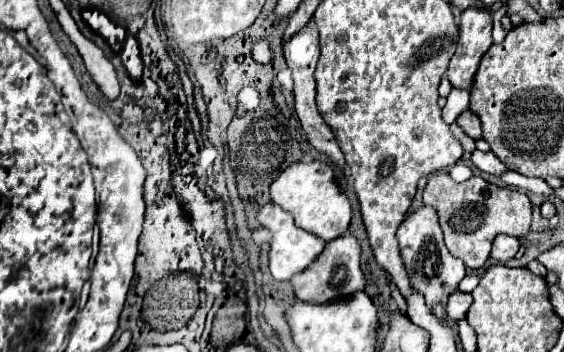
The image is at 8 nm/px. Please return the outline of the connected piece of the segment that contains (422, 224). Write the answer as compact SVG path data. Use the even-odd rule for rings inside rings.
M422 205L420 209L408 213L398 227L398 241L400 251L404 257L406 271L410 273L410 283L416 291L426 297L426 303L432 311L442 309L448 295L458 289L458 283L466 275L466 267L460 259L456 259L444 245L442 229L438 225L438 213L430 205Z

